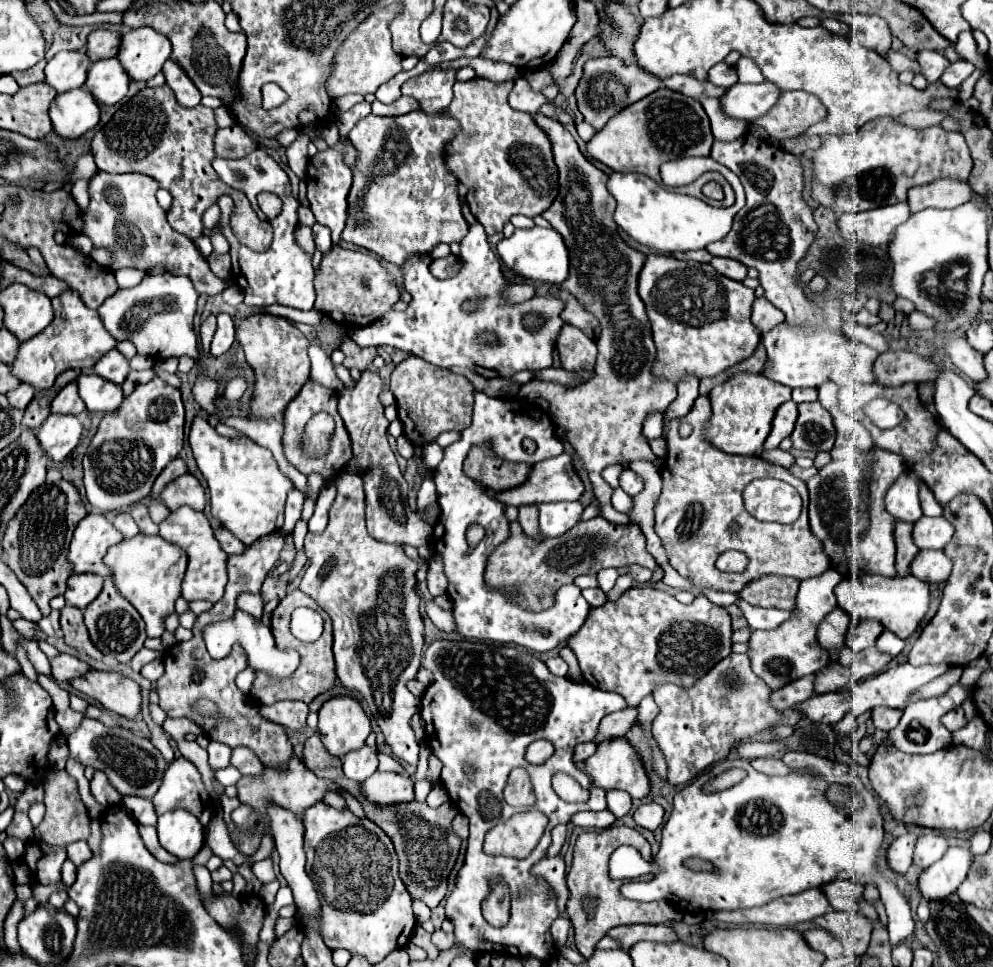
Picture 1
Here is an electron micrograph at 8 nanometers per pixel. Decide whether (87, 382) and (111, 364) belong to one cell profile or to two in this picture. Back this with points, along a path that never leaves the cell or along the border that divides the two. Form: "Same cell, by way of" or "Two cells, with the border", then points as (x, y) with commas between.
Two cells, with the border (92, 372), (96, 373), (96, 375), (100, 375), (100, 377), (103, 377), (104, 379), (106, 379), (106, 381), (111, 381), (116, 385), (122, 386)

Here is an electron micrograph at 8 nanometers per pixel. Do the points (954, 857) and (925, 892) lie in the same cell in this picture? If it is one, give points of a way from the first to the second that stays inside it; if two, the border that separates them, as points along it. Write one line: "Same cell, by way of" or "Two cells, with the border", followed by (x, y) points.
Same cell, by way of (942, 876)

